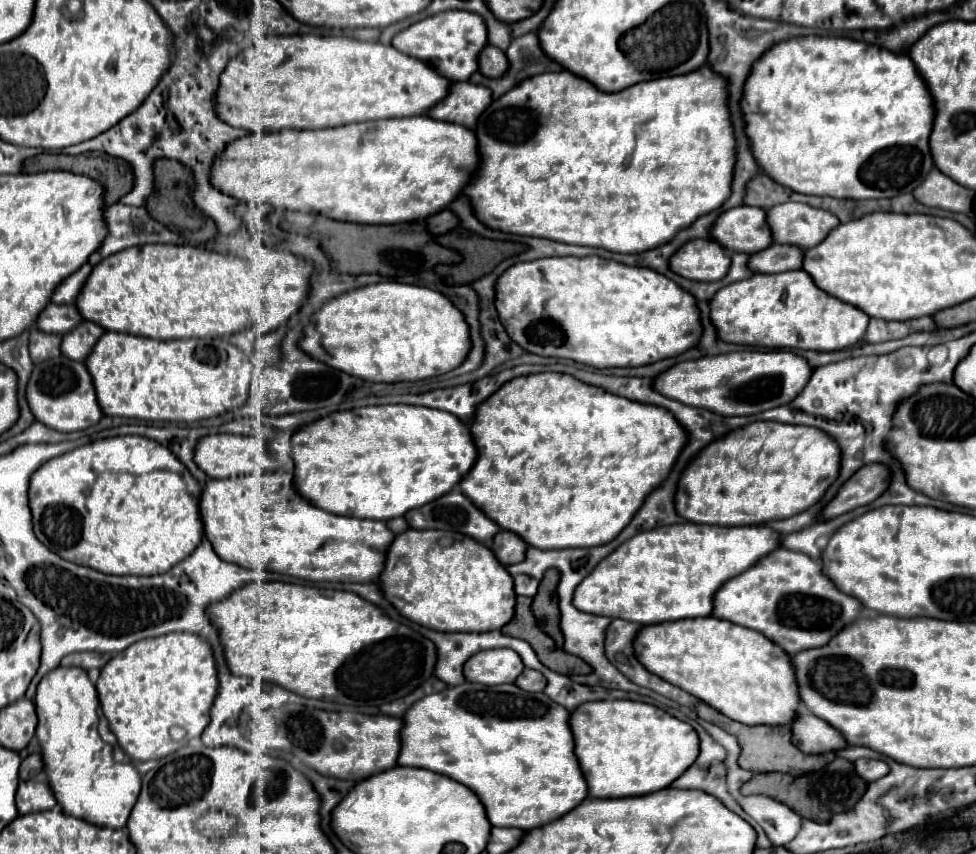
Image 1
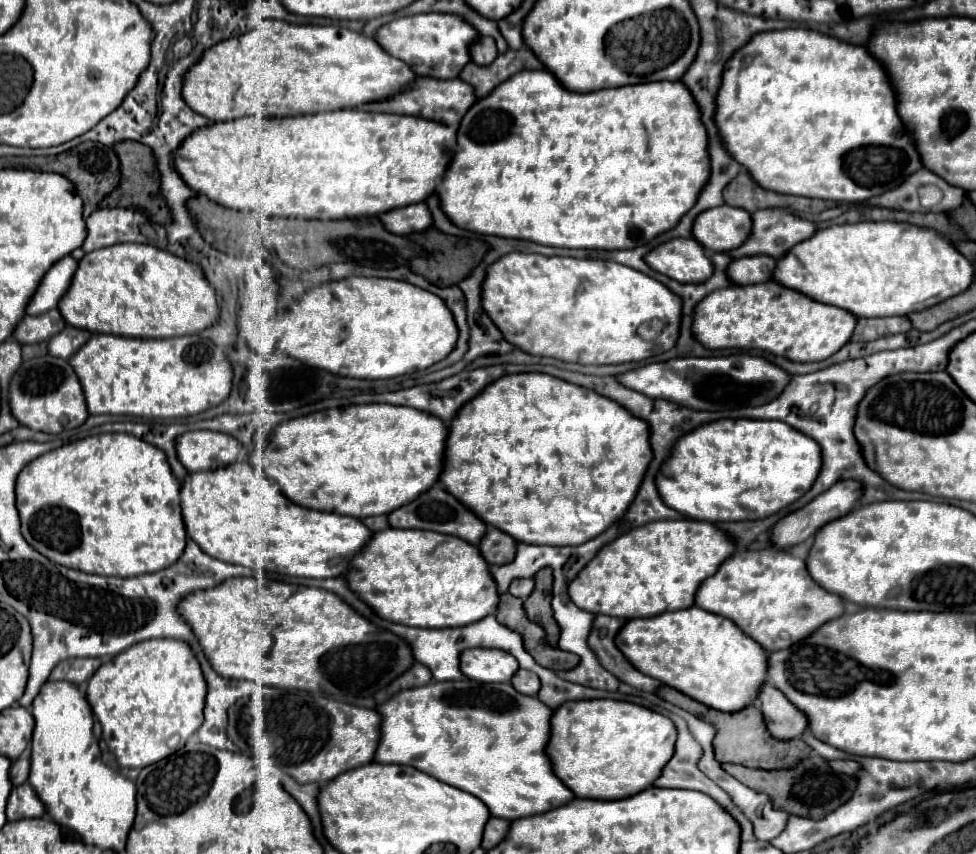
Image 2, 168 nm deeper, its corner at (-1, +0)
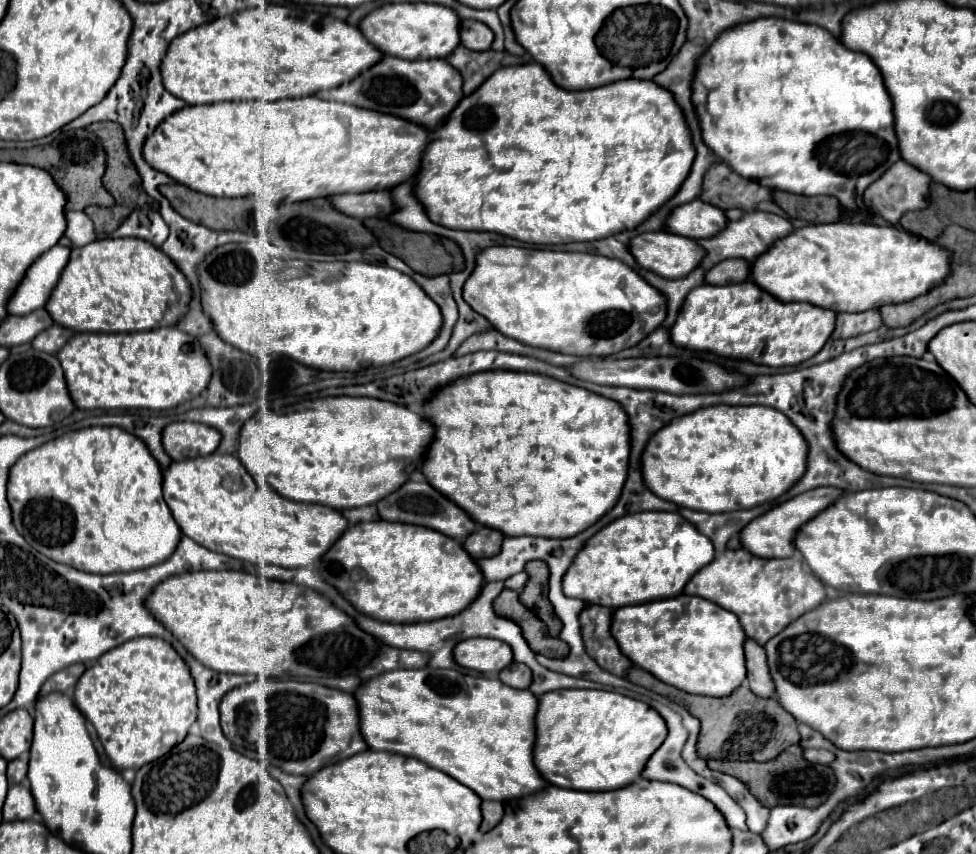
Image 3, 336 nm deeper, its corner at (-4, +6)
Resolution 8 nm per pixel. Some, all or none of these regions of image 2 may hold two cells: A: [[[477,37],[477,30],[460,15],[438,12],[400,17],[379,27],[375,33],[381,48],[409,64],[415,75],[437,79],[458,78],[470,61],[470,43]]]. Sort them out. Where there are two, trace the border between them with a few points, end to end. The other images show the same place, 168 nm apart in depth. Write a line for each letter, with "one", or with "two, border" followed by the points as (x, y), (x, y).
A: one

